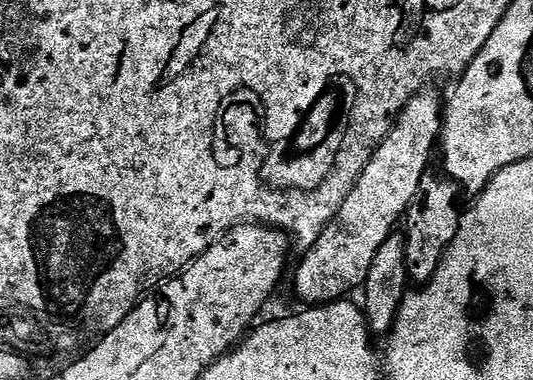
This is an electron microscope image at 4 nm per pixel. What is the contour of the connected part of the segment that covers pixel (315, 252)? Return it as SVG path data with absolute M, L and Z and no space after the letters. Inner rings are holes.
M424 89L405 105L405 109L391 124L391 131L381 141L373 157L365 165L353 193L345 197L345 205L329 221L312 247L306 248L303 260L295 271L295 291L307 305L326 305L339 300L350 291L358 292L369 277L369 265L377 257L377 249L400 226L423 176L428 174L431 150L436 150L443 133L441 99Z

